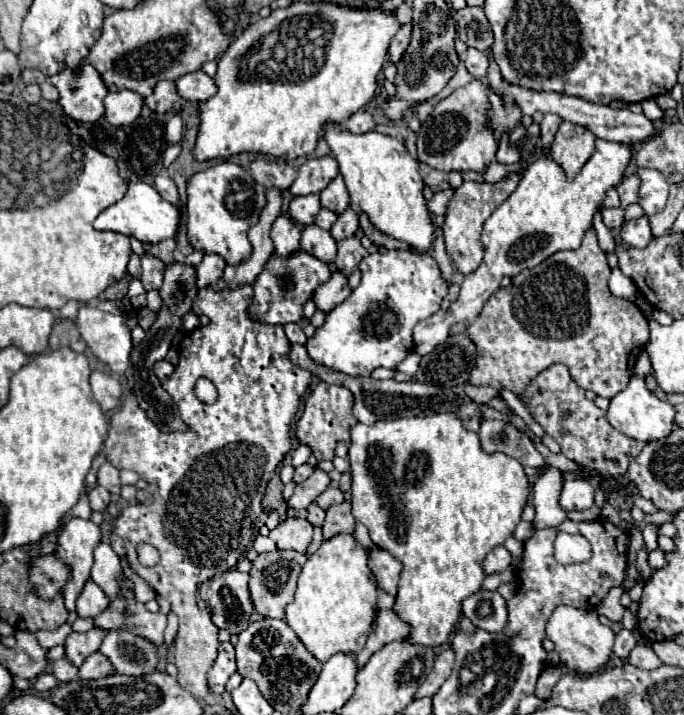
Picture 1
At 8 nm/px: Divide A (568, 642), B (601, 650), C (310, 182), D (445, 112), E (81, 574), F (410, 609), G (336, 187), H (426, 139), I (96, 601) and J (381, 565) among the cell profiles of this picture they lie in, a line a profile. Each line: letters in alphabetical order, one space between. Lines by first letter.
A B
C
D H
E
F
G
I
J

